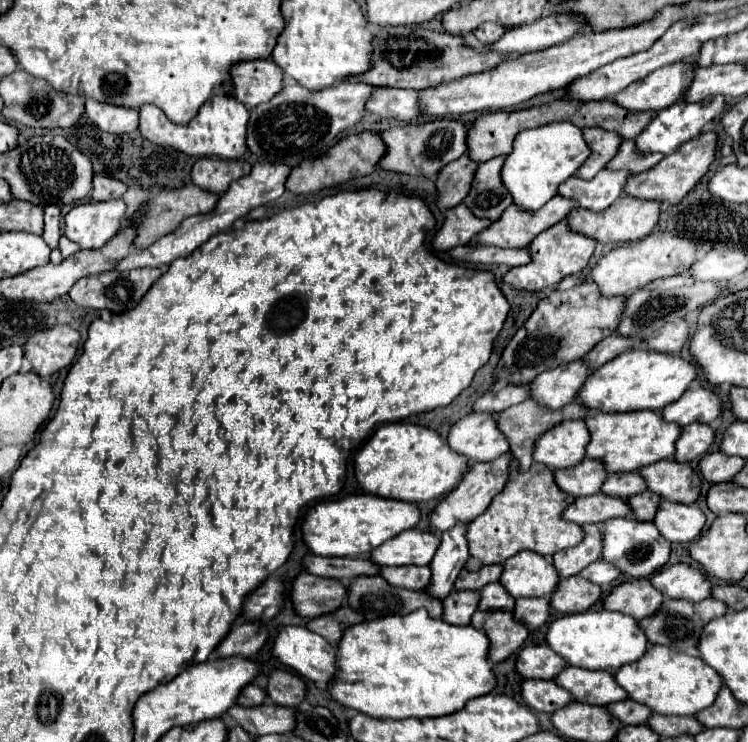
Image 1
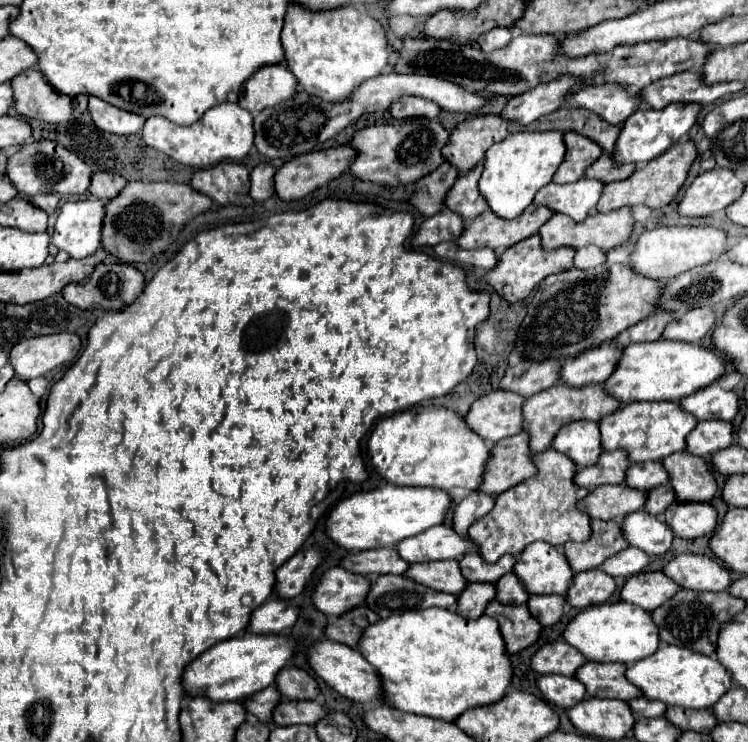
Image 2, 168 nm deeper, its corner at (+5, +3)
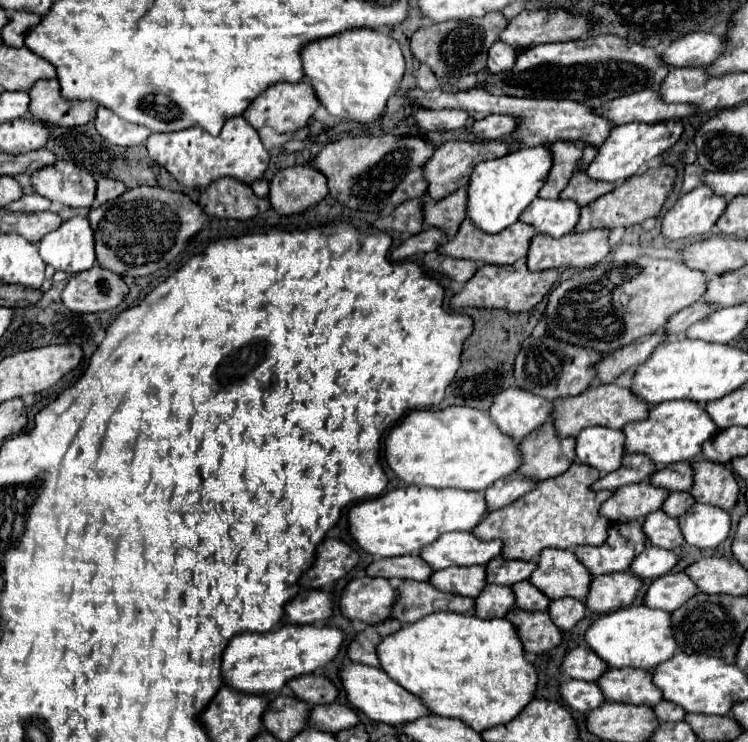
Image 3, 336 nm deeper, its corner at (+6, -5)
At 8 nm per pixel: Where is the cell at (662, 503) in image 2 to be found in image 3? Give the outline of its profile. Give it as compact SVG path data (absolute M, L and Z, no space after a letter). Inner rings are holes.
M669 493L669 497L663 503L663 513L669 517L679 517L683 515L691 505L695 503L695 499L689 493Z

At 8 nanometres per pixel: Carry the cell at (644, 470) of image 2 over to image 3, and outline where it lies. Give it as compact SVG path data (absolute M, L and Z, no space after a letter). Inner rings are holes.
M687 461L671 463L671 467L657 469L649 481L651 485L667 489L667 491L689 491L693 483L693 471Z

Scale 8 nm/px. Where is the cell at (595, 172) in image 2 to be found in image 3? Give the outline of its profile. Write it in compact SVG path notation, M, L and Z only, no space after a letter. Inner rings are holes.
M579 171L571 177L569 185L563 189L561 199L573 199L583 207L613 189L615 189L615 183L595 183L595 179L587 179L585 171Z

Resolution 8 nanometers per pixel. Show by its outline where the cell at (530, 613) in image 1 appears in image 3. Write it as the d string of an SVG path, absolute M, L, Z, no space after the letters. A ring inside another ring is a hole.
M563 597L563 599L555 599L549 603L549 615L551 621L561 629L571 629L579 619L583 619L585 615L585 605L579 599L573 597Z

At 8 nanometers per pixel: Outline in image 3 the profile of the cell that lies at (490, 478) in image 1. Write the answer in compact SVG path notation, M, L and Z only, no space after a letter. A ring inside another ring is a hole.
M543 423L519 441L519 453L521 465L517 471L543 481L569 469L575 455L575 439L557 439L551 423Z

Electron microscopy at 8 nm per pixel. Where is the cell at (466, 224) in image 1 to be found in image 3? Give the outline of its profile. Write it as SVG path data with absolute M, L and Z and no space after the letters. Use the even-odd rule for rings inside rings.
M429 227L429 229L423 229L421 233L417 233L417 235L411 235L397 249L393 249L391 259L403 261L403 259L413 257L417 253L429 253L429 251L433 251L433 247L439 247L443 243L447 243L447 233L443 229Z

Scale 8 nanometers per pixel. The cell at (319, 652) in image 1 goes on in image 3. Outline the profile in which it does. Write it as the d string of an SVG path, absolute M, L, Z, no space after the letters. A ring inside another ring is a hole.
M343 661L339 667L339 681L341 687L347 693L347 701L353 709L365 713L373 721L381 721L387 725L403 725L407 721L415 721L419 717L429 715L427 707L409 691L405 691L401 685L397 685L393 679L389 679L381 669L361 665L355 661Z

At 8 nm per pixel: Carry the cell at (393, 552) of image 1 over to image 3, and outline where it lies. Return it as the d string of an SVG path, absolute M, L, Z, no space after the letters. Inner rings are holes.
M455 531L423 547L419 557L437 571L453 565L485 565L501 553L501 547L501 541L479 541L471 531Z

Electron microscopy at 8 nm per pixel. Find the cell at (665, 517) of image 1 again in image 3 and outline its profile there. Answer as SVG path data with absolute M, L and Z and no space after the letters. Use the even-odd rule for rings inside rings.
M697 503L697 511L689 511L677 517L677 521L685 541L699 549L717 547L727 539L731 529L731 519L727 511L703 503Z

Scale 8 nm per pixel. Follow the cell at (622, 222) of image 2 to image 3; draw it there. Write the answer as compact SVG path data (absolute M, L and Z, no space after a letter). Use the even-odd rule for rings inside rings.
M591 229L583 233L569 233L563 235L561 239L553 239L551 235L535 235L531 239L531 247L527 253L527 267L531 271L543 271L543 269L561 269L563 265L573 265L573 267L593 267L601 263L607 253L611 251L609 245L609 229Z

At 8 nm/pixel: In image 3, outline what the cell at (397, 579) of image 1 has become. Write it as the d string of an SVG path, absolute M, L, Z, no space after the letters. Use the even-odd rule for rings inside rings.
M485 565L447 567L441 571L435 571L429 583L439 591L475 599L485 587Z

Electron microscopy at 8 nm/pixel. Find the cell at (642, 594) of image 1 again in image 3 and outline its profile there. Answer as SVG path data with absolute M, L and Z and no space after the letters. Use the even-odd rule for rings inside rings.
M669 573L669 575L655 579L649 585L643 597L643 605L671 613L695 593L697 593L697 587L685 573Z

